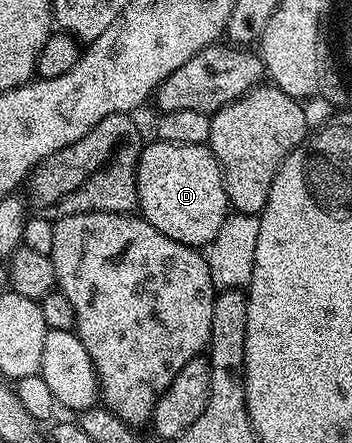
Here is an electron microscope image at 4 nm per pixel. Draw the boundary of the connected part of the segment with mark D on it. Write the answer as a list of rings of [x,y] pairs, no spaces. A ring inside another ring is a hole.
[[[152,141],[140,153],[136,166],[136,201],[139,214],[158,233],[170,237],[174,241],[184,243],[188,247],[203,248],[212,242],[214,233],[222,229],[222,221],[230,213],[228,194],[224,188],[224,178],[220,172],[218,161],[212,155],[211,147],[205,145],[174,145]]]

